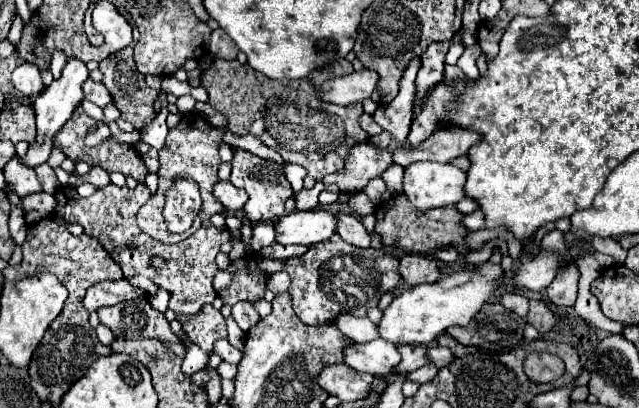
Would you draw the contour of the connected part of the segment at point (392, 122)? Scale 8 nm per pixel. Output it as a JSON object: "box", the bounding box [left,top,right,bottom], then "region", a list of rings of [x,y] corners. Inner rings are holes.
{"box":[374,57,420,141],"region":[[[420,57],[408,65],[408,69],[400,81],[398,97],[388,105],[378,107],[378,111],[374,113],[374,121],[378,121],[382,125],[382,129],[390,131],[392,137],[396,137],[398,141],[406,141],[410,123],[414,117],[412,101],[414,101],[414,79],[416,79],[418,69],[420,69]]]}

